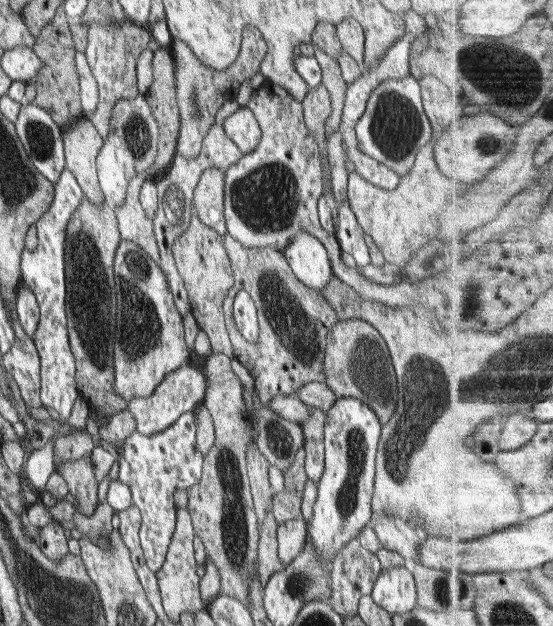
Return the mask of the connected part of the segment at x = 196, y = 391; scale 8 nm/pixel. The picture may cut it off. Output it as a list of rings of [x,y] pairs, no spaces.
[[[188,363],[168,373],[165,379],[147,397],[134,397],[128,401],[136,421],[136,430],[144,436],[150,436],[173,425],[182,413],[194,412],[203,403],[207,385],[205,371],[201,371]]]

